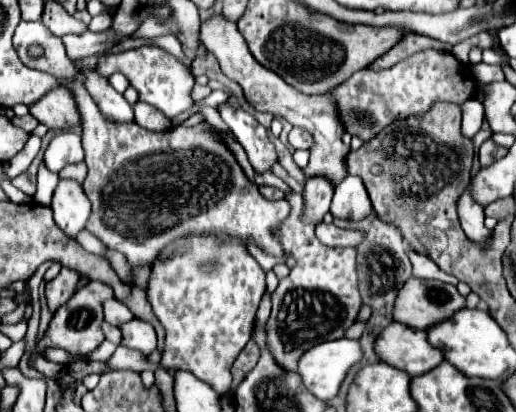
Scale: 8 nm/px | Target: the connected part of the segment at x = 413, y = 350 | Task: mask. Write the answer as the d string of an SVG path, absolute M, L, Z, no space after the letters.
M391 322L375 340L375 354L391 364L407 372L409 376L425 374L443 362L443 354L439 348L433 348L427 342L425 330L415 330L409 326L401 326Z

